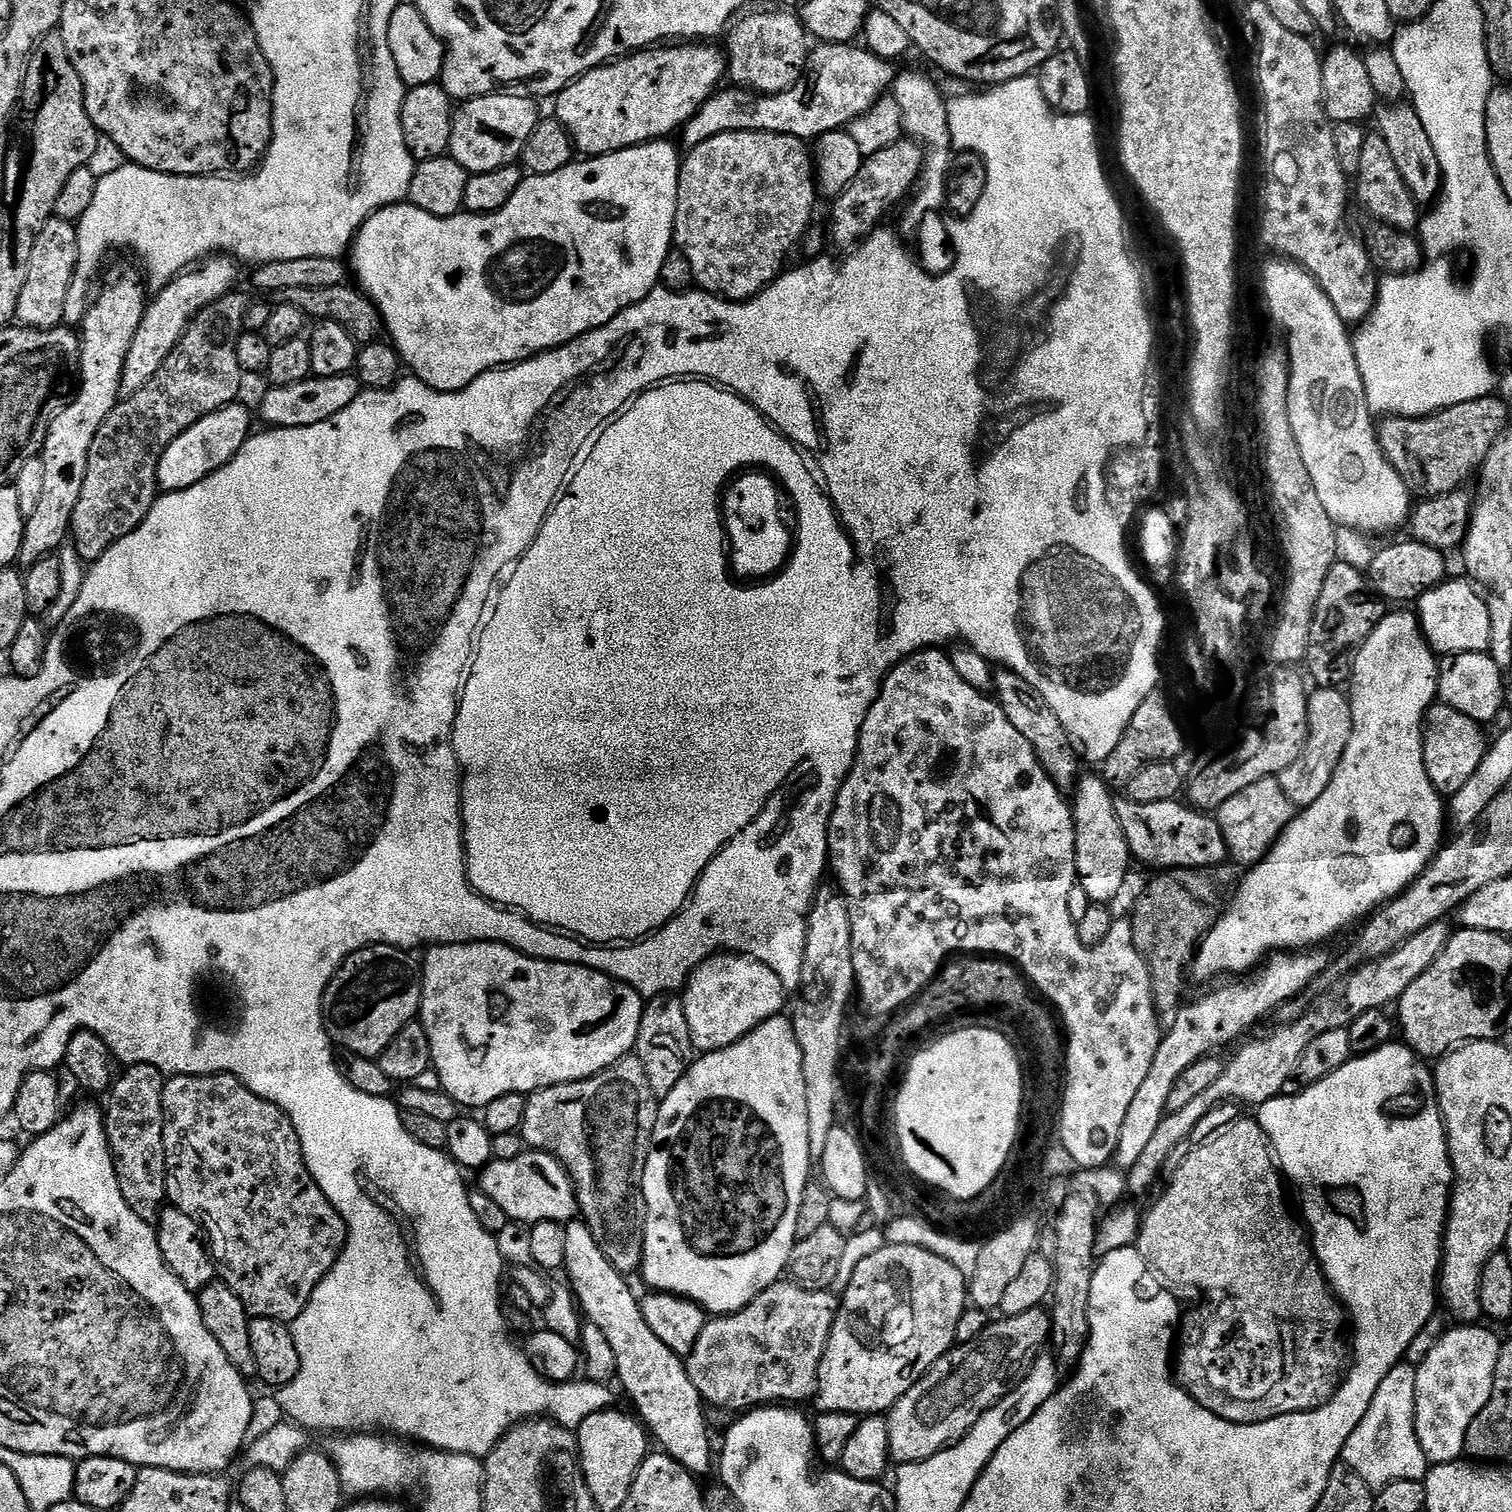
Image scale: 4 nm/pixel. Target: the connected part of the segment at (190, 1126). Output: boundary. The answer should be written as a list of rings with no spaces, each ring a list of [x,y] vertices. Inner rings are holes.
[[[216,1072],[212,1076],[168,1076],[164,1081],[162,1094],[164,1107],[164,1145],[166,1146],[166,1190],[168,1191],[167,1203],[171,1207],[182,1210],[194,1222],[198,1222],[204,1229],[207,1243],[210,1245],[213,1260],[216,1261],[216,1270],[219,1279],[223,1280],[238,1298],[242,1298],[242,1306],[246,1306],[249,1317],[270,1318],[281,1320],[283,1324],[291,1325],[292,1321],[306,1310],[306,1302],[310,1302],[310,1294],[326,1278],[328,1271],[336,1265],[344,1244],[348,1240],[348,1227],[338,1214],[338,1210],[322,1194],[318,1182],[310,1174],[306,1166],[306,1158],[302,1154],[302,1142],[298,1138],[298,1130],[294,1130],[294,1122],[274,1102],[254,1094],[240,1081],[237,1076],[225,1072]]]

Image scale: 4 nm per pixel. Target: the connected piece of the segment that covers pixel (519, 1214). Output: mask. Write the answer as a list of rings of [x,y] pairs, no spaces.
[[[525,1150],[520,1157],[510,1161],[493,1159],[491,1164],[479,1169],[478,1176],[480,1176],[479,1191],[484,1192],[486,1198],[494,1198],[494,1202],[498,1202],[502,1210],[506,1210],[509,1221],[529,1226],[538,1223],[558,1223],[564,1226],[577,1219],[576,1191],[572,1186],[572,1180],[568,1177],[567,1170],[548,1152]]]

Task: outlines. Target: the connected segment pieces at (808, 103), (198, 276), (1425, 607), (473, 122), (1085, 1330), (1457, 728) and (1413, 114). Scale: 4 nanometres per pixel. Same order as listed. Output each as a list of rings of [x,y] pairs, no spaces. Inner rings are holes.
[[[817,43],[811,49],[804,75],[785,92],[761,94],[739,86],[717,91],[685,122],[683,147],[702,146],[706,138],[727,132],[773,132],[812,142],[828,132],[847,129],[852,121],[879,103],[898,75],[889,61],[875,56],[867,47],[852,47],[856,46]]]
[[[216,254],[211,258],[191,267],[187,272],[175,276],[165,288],[155,293],[154,299],[145,307],[142,326],[130,342],[130,354],[126,354],[126,366],[122,370],[121,397],[127,398],[138,394],[154,374],[170,358],[174,346],[184,336],[190,322],[203,308],[214,301],[221,300],[228,292],[237,287],[236,279],[240,276],[241,265],[227,254]]]
[[[1449,578],[1436,588],[1426,590],[1426,594],[1422,594],[1414,604],[1414,611],[1419,619],[1420,630],[1425,640],[1428,641],[1433,652],[1441,657],[1453,656],[1459,652],[1488,652],[1490,646],[1490,610],[1476,585],[1467,579],[1464,580]]]
[[[496,90],[486,96],[463,101],[452,113],[448,155],[469,174],[498,170],[519,161],[530,134],[542,119],[542,113],[528,96],[511,96],[511,91]]]
[[[1070,1194],[1059,1205],[1060,1213],[1054,1219],[1054,1225],[1058,1232],[1058,1254],[1054,1254],[1052,1266],[1056,1269],[1056,1281],[1052,1287],[1050,1297],[1050,1317],[1052,1319],[1052,1333],[1050,1344],[1056,1347],[1054,1359],[1057,1369],[1061,1373],[1068,1374],[1075,1369],[1080,1362],[1088,1344],[1090,1334],[1090,1318],[1088,1307],[1090,1306],[1090,1286],[1096,1273],[1098,1257],[1096,1255],[1096,1239],[1098,1229],[1102,1224],[1101,1205],[1096,1203],[1095,1196],[1083,1194],[1076,1196]]]
[[[1439,702],[1424,714],[1424,769],[1430,782],[1445,797],[1452,797],[1470,778],[1474,778],[1474,770],[1482,762],[1488,750],[1489,741],[1484,740],[1485,729],[1474,718],[1466,718],[1466,714],[1458,714],[1450,706]]]
[[[1406,102],[1382,104],[1374,113],[1375,120],[1377,131],[1386,138],[1386,146],[1393,155],[1394,164],[1417,203],[1433,203],[1443,187],[1441,166],[1438,165],[1438,156],[1431,145],[1430,136],[1426,134],[1419,111]]]

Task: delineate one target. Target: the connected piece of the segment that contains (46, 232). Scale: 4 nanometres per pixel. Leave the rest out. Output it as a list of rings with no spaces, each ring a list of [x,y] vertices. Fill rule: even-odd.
[[[55,218],[46,222],[34,242],[34,254],[30,254],[30,274],[26,287],[18,298],[16,320],[30,328],[59,328],[64,324],[66,294],[70,294],[70,282],[78,266],[77,225],[70,220]]]

